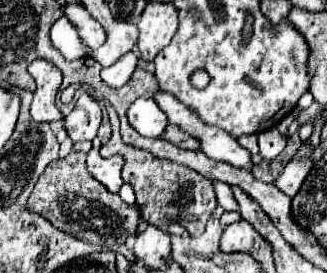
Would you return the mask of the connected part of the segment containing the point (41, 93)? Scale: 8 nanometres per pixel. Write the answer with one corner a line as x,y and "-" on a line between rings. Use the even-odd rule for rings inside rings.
38,58
28,66
28,72
36,80
36,92
30,106
30,116
36,118
36,122
54,122
60,120
62,114
56,108
56,92
62,84
62,74
52,66
50,62
44,62
44,58

